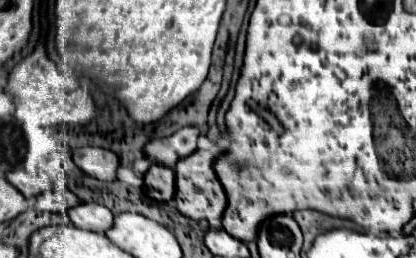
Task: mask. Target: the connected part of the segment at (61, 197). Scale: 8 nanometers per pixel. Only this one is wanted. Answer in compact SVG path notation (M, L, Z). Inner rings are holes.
M65 186L65 188L55 188L53 192L45 192L37 196L37 210L41 212L57 212L65 216L75 204L81 204L81 200Z

